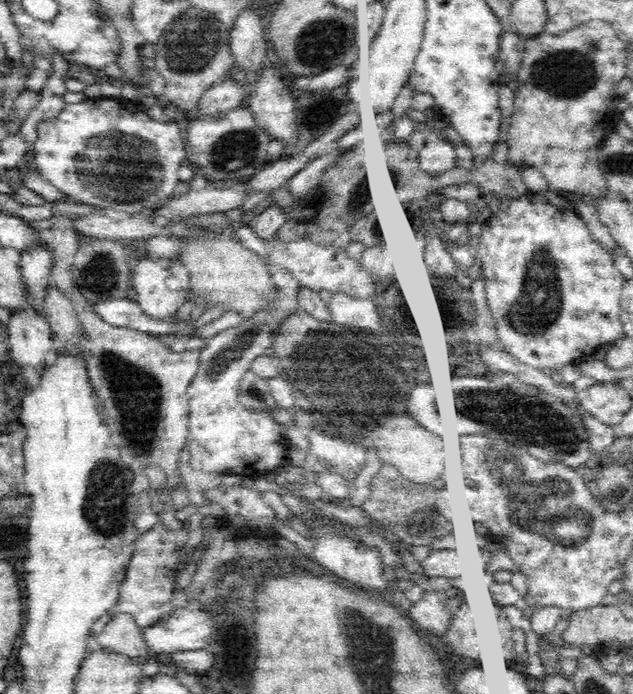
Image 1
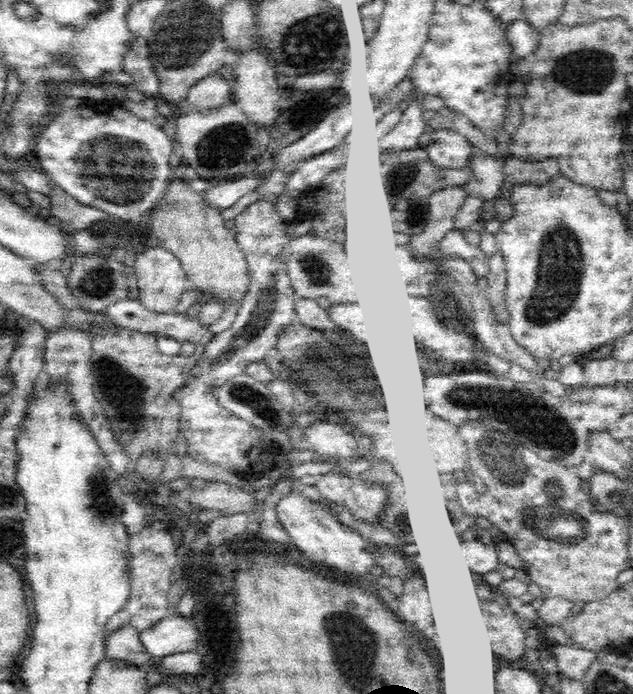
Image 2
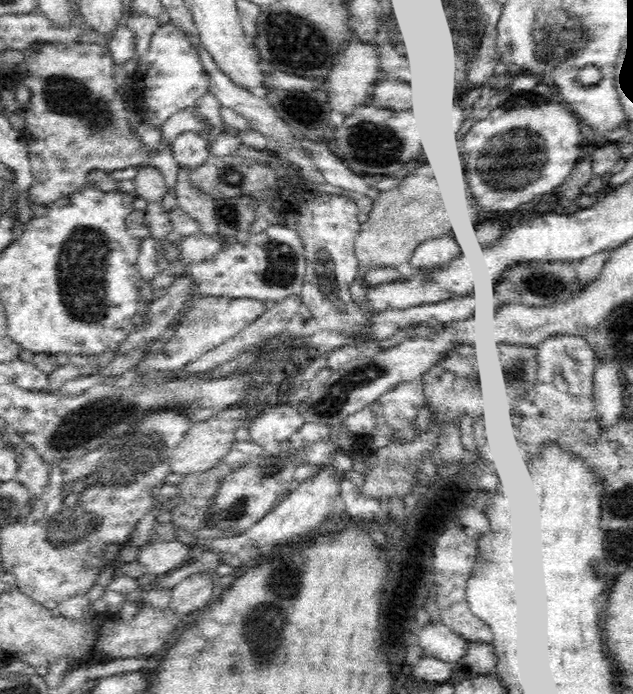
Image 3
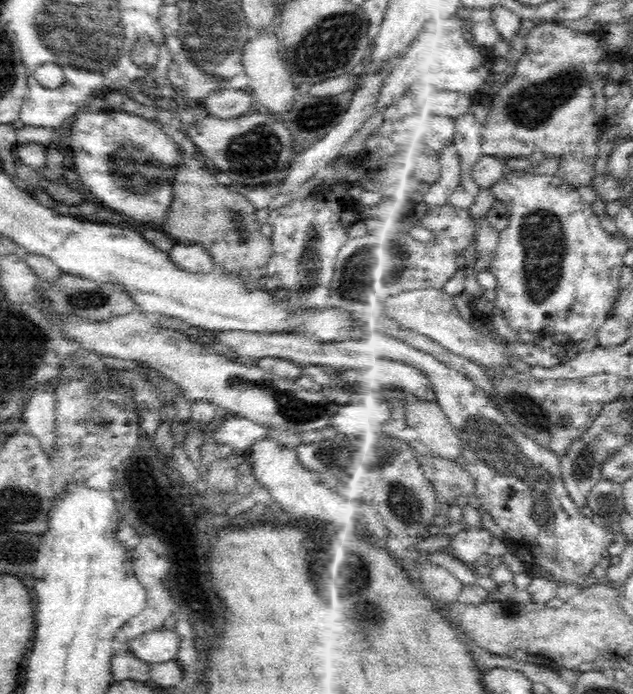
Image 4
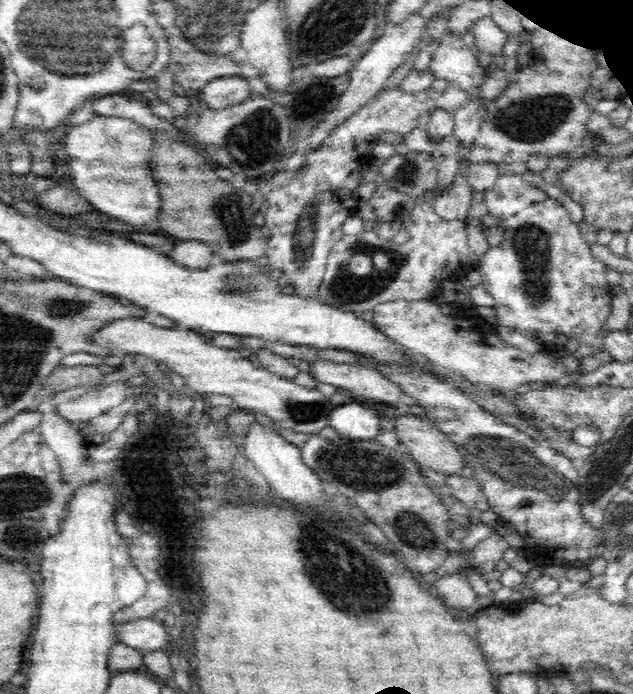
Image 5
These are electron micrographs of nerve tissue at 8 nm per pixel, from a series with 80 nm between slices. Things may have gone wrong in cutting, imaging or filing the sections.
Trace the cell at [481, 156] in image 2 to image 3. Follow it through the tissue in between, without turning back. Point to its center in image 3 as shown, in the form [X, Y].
[150, 185]

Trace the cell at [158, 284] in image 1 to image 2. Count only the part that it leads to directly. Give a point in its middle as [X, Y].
[160, 282]

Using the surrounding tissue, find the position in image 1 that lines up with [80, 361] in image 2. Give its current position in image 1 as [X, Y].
[87, 364]

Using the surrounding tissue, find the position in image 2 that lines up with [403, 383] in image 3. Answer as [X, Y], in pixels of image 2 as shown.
[196, 397]

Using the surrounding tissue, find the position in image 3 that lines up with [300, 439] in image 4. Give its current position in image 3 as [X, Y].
[320, 433]

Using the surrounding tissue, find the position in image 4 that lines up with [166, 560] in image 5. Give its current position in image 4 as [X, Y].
[165, 572]

